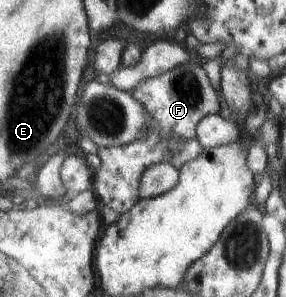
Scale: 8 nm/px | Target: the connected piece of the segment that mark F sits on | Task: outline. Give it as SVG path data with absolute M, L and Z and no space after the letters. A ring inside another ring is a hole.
M188 61L170 71L140 80L131 91L131 96L140 102L151 117L152 126L141 134L141 139L127 146L99 148L101 166L92 173L94 191L100 207L104 205L118 215L126 213L139 200L139 181L142 172L151 165L169 161L167 141L172 136L189 140L196 138L196 126L207 115L220 113L219 94L212 88L208 74L202 65Z

